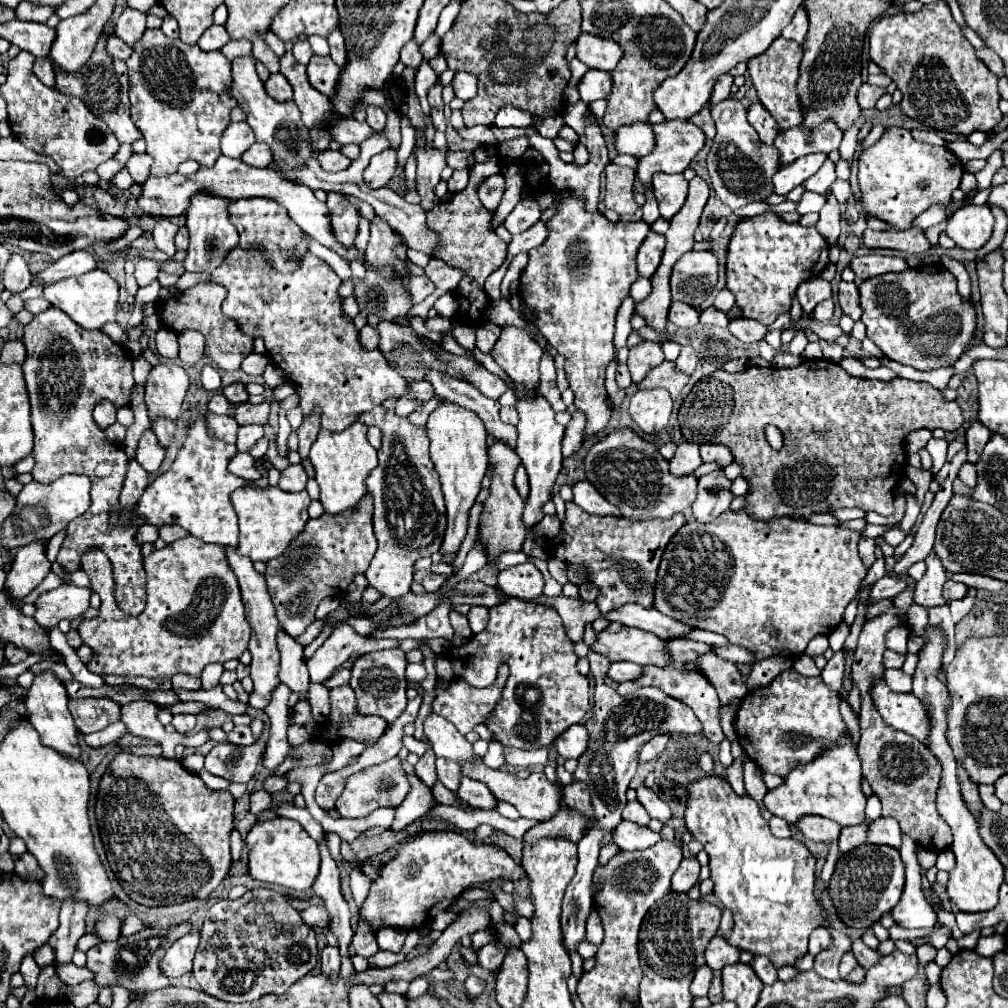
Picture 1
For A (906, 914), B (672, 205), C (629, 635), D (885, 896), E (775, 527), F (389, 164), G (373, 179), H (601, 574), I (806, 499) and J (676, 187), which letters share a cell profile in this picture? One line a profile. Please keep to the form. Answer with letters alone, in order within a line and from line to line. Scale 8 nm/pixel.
A
B J
C
D
E
F G
H
I

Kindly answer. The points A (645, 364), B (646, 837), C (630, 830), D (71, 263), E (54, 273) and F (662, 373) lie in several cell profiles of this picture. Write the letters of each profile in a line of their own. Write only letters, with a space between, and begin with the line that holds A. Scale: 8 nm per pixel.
A
B C
D E
F

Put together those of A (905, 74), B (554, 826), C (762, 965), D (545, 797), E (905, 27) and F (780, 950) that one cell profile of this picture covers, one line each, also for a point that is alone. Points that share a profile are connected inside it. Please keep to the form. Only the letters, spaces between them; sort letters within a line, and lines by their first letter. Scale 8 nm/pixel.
A E
B
C
D
F

